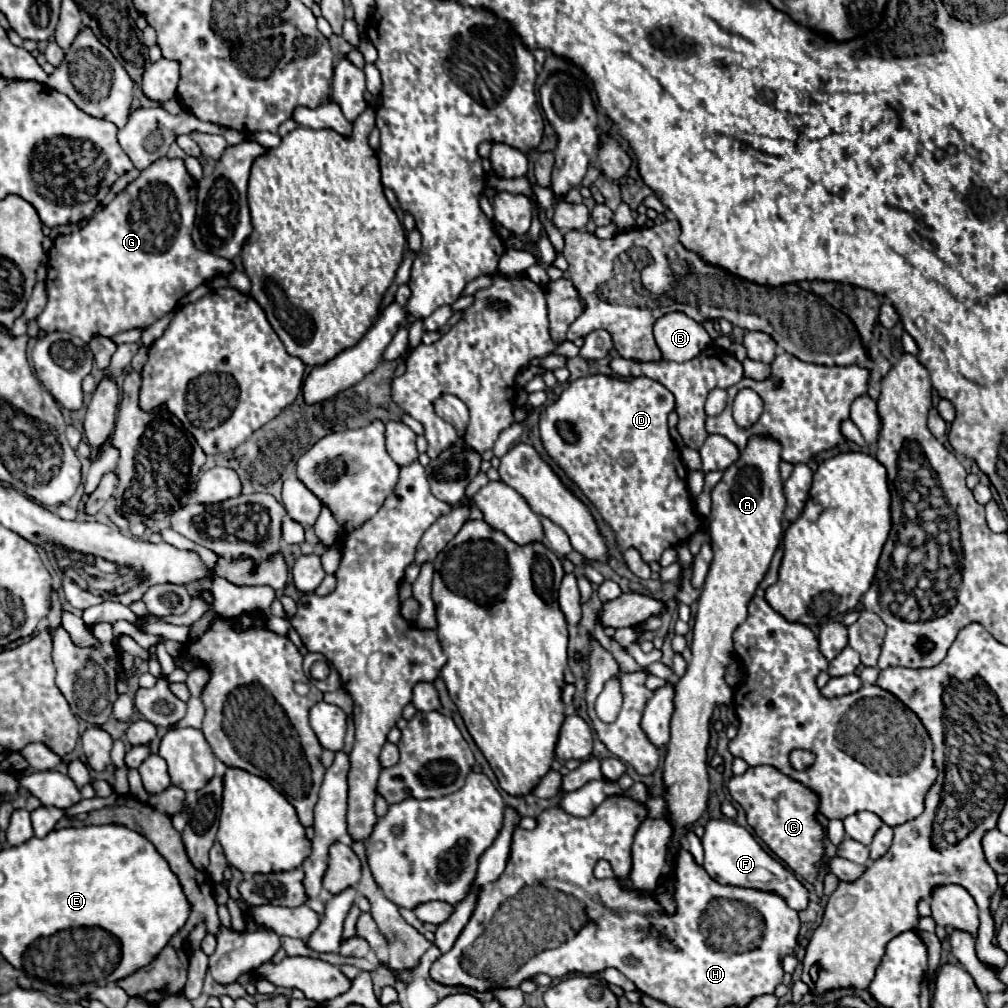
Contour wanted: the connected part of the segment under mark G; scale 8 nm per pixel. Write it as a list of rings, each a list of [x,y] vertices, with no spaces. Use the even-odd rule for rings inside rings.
[[[157,159],[151,167],[143,169],[141,175],[129,183],[107,207],[99,209],[83,229],[69,233],[69,235],[61,235],[55,239],[51,251],[49,251],[49,263],[47,263],[47,307],[43,309],[43,313],[37,317],[39,329],[43,329],[45,333],[51,331],[65,331],[71,333],[75,337],[81,337],[83,341],[91,341],[95,335],[103,335],[103,337],[113,337],[121,331],[129,331],[129,329],[147,329],[149,325],[153,325],[157,319],[161,319],[165,313],[173,311],[179,303],[179,299],[183,299],[187,293],[191,293],[193,289],[197,289],[203,283],[209,283],[213,277],[221,277],[221,275],[229,275],[235,265],[223,257],[215,257],[211,253],[201,253],[193,241],[191,241],[191,229],[193,229],[193,221],[195,221],[195,205],[197,205],[197,181],[187,173],[183,159]]]

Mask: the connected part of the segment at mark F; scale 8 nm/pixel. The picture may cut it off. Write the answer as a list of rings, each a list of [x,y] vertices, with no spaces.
[[[711,819],[705,825],[705,835],[703,835],[701,843],[703,843],[703,849],[705,849],[703,869],[717,883],[769,891],[769,893],[775,893],[781,899],[785,899],[785,903],[793,911],[807,909],[809,891],[801,885],[801,881],[791,871],[787,871],[779,861],[775,861],[769,853],[765,853],[761,849],[761,845],[753,839],[753,835],[745,827],[741,827],[733,821],[727,821],[727,819],[725,821],[723,819]]]

